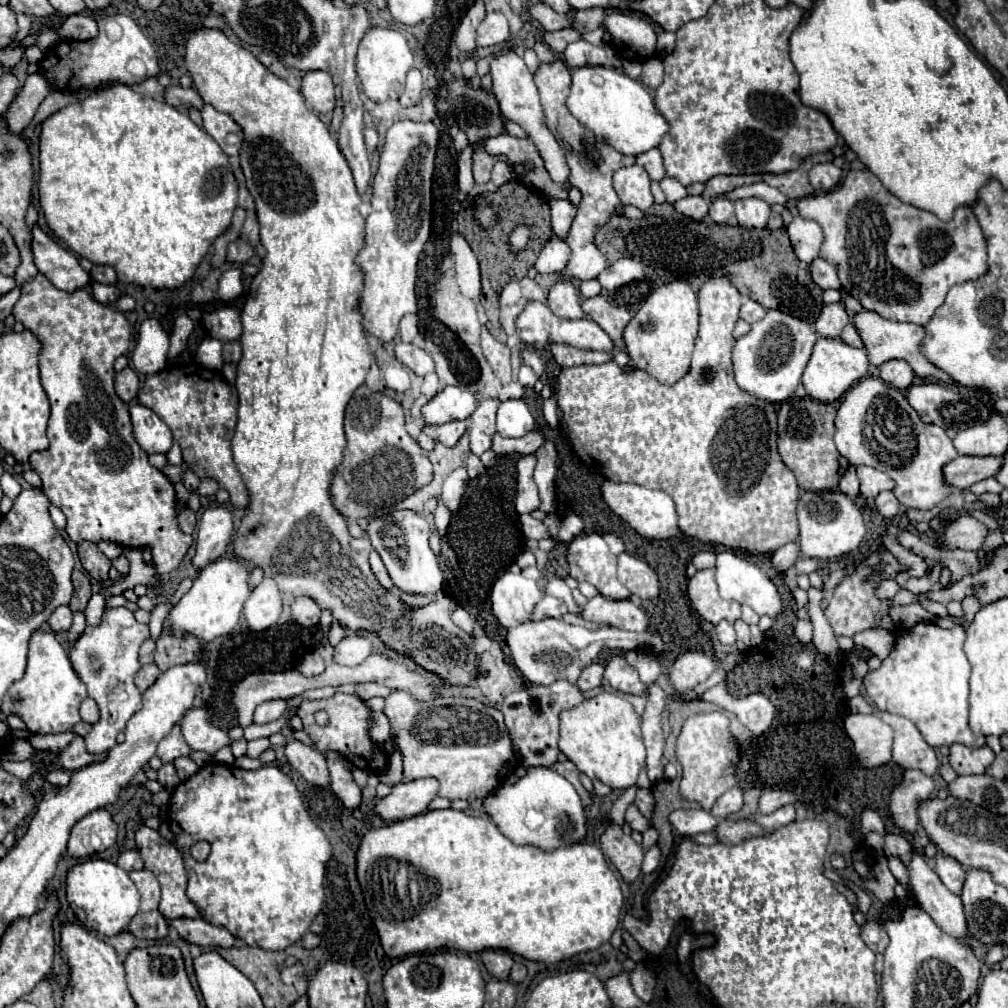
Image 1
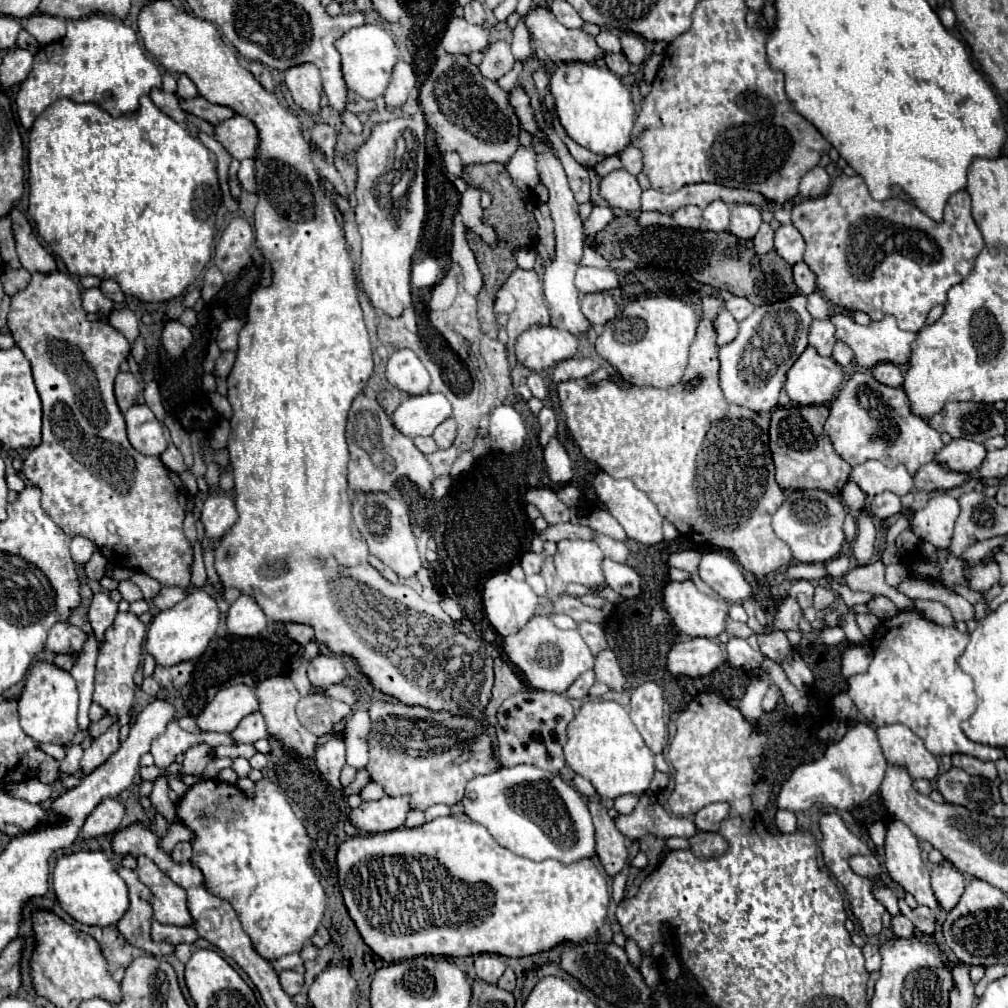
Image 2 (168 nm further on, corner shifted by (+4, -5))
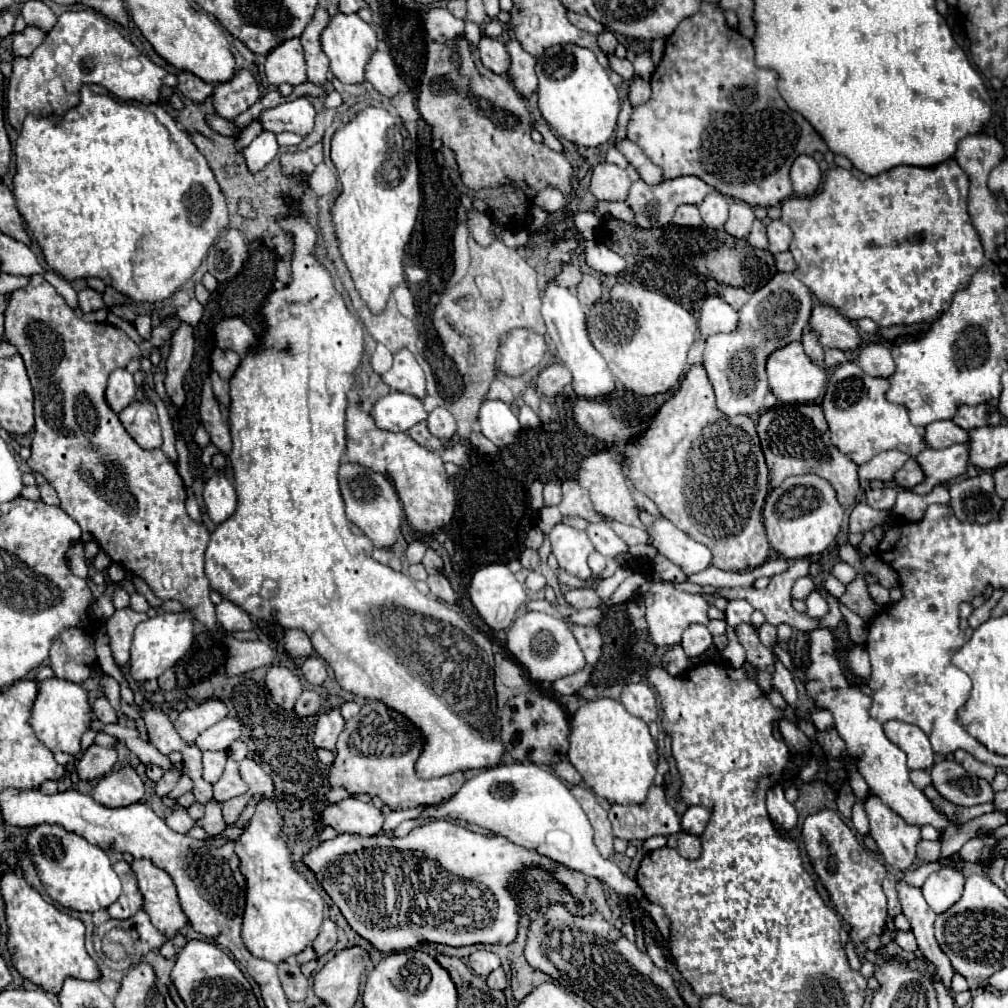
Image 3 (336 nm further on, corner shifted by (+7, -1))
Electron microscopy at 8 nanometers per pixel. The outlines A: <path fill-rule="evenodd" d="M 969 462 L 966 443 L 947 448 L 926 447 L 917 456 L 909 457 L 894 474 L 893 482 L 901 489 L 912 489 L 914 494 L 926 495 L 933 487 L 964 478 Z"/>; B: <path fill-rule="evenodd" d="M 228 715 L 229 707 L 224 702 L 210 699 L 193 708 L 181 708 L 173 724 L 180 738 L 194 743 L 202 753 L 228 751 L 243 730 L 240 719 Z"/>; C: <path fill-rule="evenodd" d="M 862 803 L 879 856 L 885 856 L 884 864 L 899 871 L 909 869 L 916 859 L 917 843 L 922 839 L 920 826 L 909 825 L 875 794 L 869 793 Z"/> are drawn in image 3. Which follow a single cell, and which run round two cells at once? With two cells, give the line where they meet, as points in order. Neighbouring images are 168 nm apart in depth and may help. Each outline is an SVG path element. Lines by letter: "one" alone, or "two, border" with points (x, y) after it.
A: two, border (914, 457), (923, 472), (923, 480), (911, 488)
B: two, border (227, 717), (222, 717), (206, 728), (194, 742)
C: one

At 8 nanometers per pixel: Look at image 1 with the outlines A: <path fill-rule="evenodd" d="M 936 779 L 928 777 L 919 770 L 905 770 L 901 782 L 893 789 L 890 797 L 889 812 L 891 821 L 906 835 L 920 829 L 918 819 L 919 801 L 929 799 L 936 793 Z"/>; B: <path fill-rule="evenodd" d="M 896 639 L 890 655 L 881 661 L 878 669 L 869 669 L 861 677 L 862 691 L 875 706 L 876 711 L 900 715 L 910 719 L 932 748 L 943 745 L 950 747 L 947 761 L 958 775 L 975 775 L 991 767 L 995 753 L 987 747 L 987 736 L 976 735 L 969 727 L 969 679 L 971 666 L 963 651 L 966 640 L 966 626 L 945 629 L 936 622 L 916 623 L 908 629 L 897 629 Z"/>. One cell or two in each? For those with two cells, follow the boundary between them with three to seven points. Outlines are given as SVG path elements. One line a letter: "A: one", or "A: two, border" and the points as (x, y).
A: one
B: two, border (949, 746), (956, 742), (971, 747), (986, 746)

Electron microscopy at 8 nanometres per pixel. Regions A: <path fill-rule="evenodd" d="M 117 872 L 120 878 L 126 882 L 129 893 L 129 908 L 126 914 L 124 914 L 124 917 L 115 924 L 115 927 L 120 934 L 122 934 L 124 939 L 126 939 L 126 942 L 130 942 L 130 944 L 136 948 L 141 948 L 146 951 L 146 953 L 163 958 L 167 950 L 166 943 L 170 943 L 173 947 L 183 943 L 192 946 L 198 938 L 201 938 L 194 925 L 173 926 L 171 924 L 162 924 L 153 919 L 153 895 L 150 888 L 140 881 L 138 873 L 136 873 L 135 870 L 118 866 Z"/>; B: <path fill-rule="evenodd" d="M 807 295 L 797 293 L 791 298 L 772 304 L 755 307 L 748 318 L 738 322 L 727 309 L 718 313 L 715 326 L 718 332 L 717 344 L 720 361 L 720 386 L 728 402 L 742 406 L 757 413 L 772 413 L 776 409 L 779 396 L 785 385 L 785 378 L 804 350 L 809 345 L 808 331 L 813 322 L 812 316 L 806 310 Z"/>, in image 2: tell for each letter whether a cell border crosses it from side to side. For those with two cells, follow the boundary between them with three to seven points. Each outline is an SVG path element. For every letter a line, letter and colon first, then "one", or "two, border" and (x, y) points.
A: two, border (153, 919), (150, 924), (151, 937), (165, 944)
B: two, border (739, 322), (735, 337), (719, 347)

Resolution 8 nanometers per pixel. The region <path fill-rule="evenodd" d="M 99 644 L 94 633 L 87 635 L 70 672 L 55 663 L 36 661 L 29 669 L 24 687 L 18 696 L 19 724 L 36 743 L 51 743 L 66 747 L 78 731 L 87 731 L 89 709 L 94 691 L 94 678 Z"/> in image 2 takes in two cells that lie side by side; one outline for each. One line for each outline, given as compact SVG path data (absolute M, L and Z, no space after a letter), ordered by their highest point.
M94 633L87 635L83 649L79 652L74 666L70 669L72 678L76 681L79 693L77 723L79 731L87 731L90 723L89 709L94 691L94 678L99 644Z
M36 661L25 677L24 687L18 696L19 724L26 735L36 743L51 743L66 747L79 731L77 723L79 693L70 672L55 663Z

